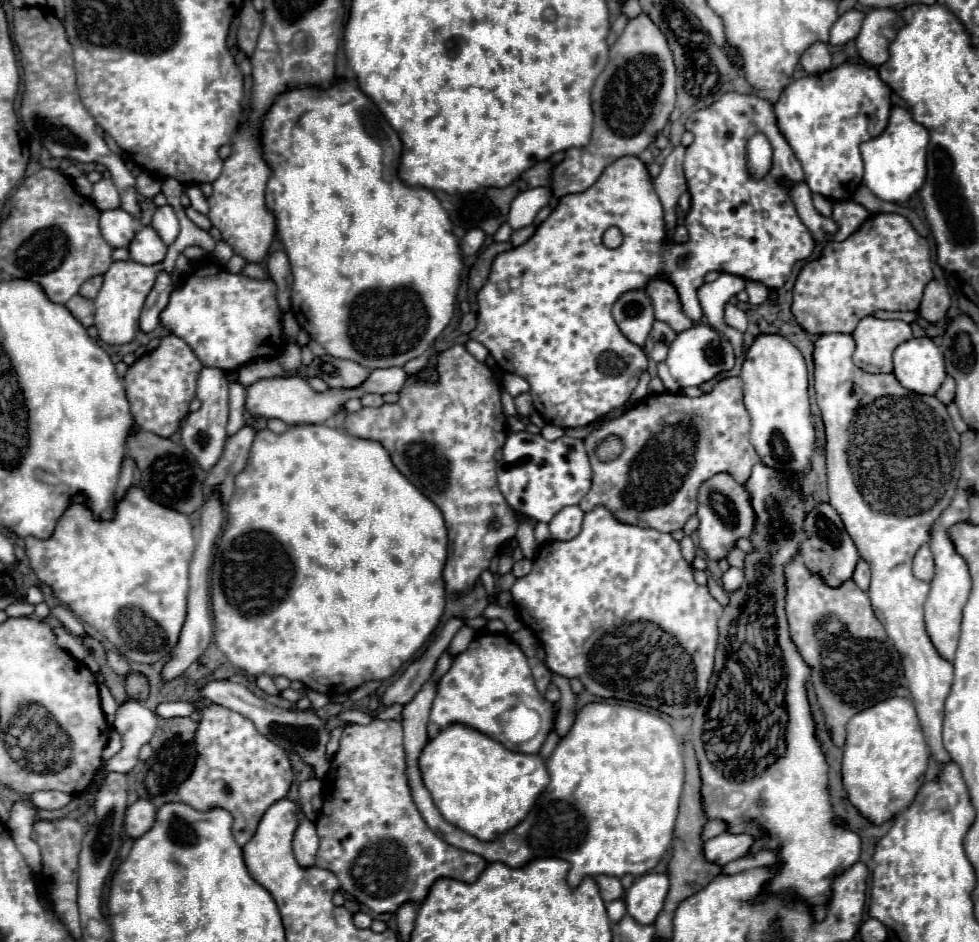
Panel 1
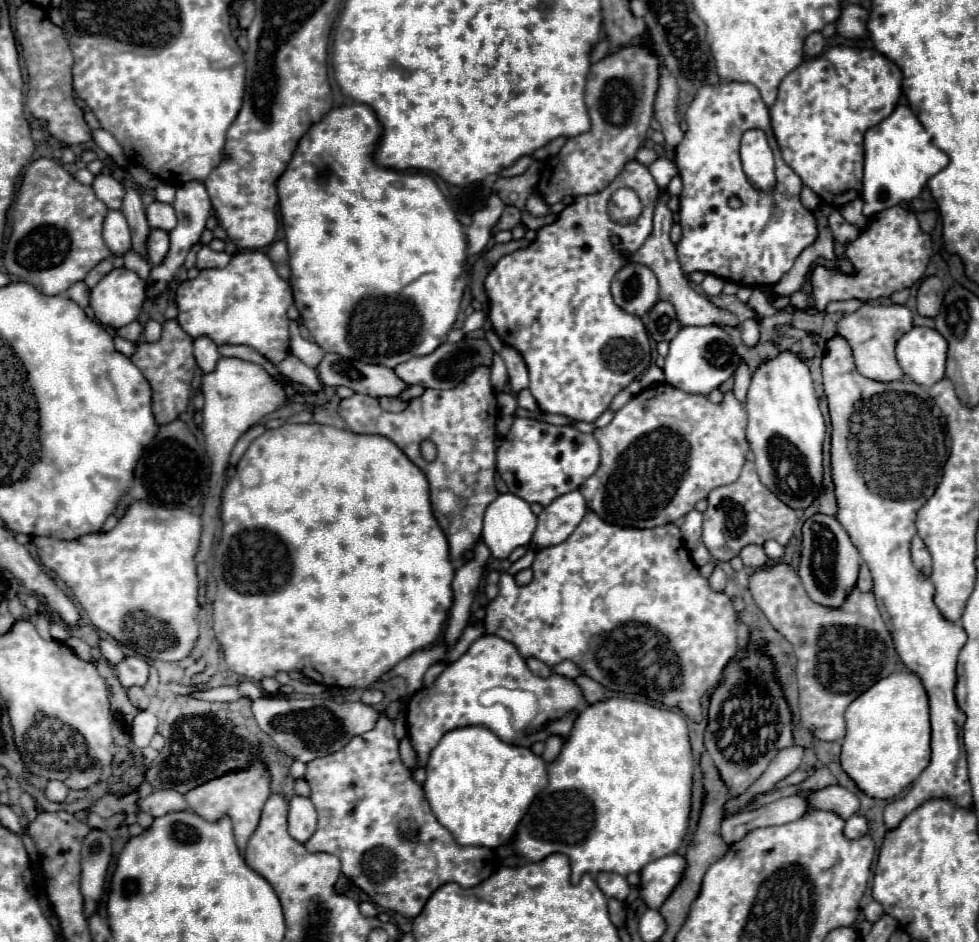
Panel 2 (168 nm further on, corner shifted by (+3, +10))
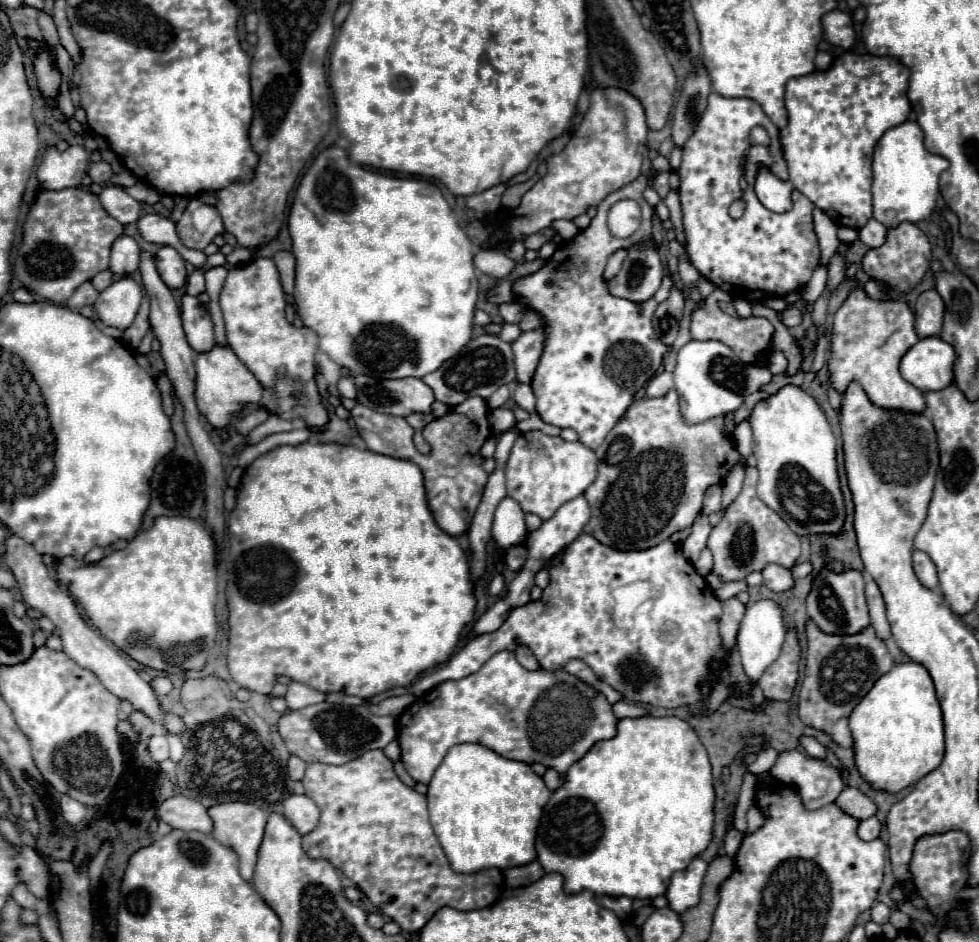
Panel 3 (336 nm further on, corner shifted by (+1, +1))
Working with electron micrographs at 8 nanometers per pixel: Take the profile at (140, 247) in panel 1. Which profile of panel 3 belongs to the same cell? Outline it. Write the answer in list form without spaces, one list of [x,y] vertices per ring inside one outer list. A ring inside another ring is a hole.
[[[161,247],[157,251],[155,265],[157,265],[157,271],[159,271],[163,283],[169,289],[181,289],[185,285],[185,281],[187,281],[187,269],[185,269],[185,261],[177,253],[177,249],[173,249],[173,247]]]

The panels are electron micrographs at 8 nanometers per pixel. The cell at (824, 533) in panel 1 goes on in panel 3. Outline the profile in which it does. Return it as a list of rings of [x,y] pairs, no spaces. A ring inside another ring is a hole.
[[[823,569],[813,583],[813,589],[807,597],[807,613],[817,623],[817,627],[827,635],[855,635],[869,627],[869,611],[865,603],[865,579],[859,571],[833,573]]]

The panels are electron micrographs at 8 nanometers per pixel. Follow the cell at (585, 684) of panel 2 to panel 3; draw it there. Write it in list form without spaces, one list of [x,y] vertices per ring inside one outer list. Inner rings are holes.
[[[619,701],[613,705],[613,711],[619,719],[623,717],[643,717],[647,715],[647,711],[641,707],[641,705],[635,705],[635,703],[627,703],[627,701]]]

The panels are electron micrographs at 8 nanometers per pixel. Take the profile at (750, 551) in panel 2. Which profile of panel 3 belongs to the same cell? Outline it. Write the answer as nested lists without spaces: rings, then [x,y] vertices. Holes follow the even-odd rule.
[[[769,565],[769,567],[765,567],[763,579],[765,579],[765,585],[771,591],[775,591],[775,593],[783,593],[783,591],[791,589],[793,583],[795,583],[791,571],[785,569],[785,567],[781,567],[781,565]]]

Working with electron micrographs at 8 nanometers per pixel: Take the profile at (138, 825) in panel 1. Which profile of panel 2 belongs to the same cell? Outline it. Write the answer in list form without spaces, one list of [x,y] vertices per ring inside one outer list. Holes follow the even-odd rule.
[[[157,790],[145,798],[137,800],[139,812],[155,816],[163,816],[171,810],[187,810],[187,802],[183,802],[183,794],[175,790]]]

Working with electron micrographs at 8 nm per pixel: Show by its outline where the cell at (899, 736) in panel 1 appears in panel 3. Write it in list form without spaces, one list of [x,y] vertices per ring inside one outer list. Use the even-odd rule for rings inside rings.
[[[897,663],[881,675],[849,717],[855,739],[855,763],[871,787],[897,793],[937,769],[943,753],[943,713],[933,679],[921,663]]]

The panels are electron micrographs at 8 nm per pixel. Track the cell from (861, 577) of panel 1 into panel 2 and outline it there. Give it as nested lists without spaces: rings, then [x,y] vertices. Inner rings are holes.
[[[861,564],[861,570],[859,570],[859,578],[857,578],[857,586],[859,590],[863,592],[869,592],[873,588],[873,582],[871,582],[871,574],[869,574],[869,568],[865,564]]]

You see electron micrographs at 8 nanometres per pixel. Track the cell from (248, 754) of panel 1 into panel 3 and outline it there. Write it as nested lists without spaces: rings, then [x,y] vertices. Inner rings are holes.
[[[221,803],[217,807],[211,807],[209,815],[213,815],[213,823],[215,823],[213,837],[221,845],[233,849],[239,855],[239,873],[245,881],[251,881],[253,869],[257,863],[257,851],[259,851],[259,845],[263,841],[267,813],[261,811],[261,807],[251,805],[251,803]]]

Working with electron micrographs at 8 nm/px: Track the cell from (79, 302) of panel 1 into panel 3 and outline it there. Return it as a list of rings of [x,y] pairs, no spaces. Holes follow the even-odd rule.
[[[85,281],[81,287],[77,287],[77,291],[69,297],[69,301],[67,301],[67,305],[69,305],[69,309],[79,309],[79,307],[83,307],[83,305],[93,305],[95,301],[97,301],[97,291],[95,291],[95,287],[91,285],[91,281]]]

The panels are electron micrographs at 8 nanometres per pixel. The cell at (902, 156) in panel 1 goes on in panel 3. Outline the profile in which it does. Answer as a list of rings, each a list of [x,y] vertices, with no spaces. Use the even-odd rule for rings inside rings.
[[[905,121],[897,127],[891,127],[877,143],[873,155],[873,217],[883,223],[885,227],[897,227],[903,221],[919,223],[929,219],[935,209],[937,195],[939,195],[939,175],[949,167],[949,161],[941,155],[933,155],[923,145],[923,131],[915,121]],[[889,213],[897,213],[895,219],[889,219]]]

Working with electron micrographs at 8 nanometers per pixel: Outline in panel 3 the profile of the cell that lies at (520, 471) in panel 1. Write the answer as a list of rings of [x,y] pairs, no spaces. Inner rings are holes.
[[[529,431],[519,435],[517,443],[513,445],[505,475],[507,495],[515,499],[525,513],[539,515],[541,521],[547,521],[563,503],[585,493],[589,483],[593,483],[597,477],[597,455],[581,443],[567,443],[561,437]]]

